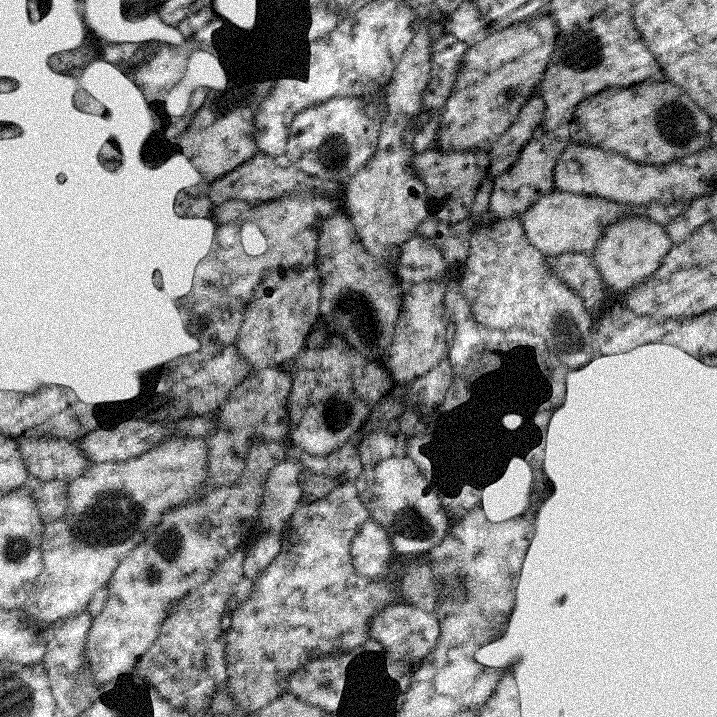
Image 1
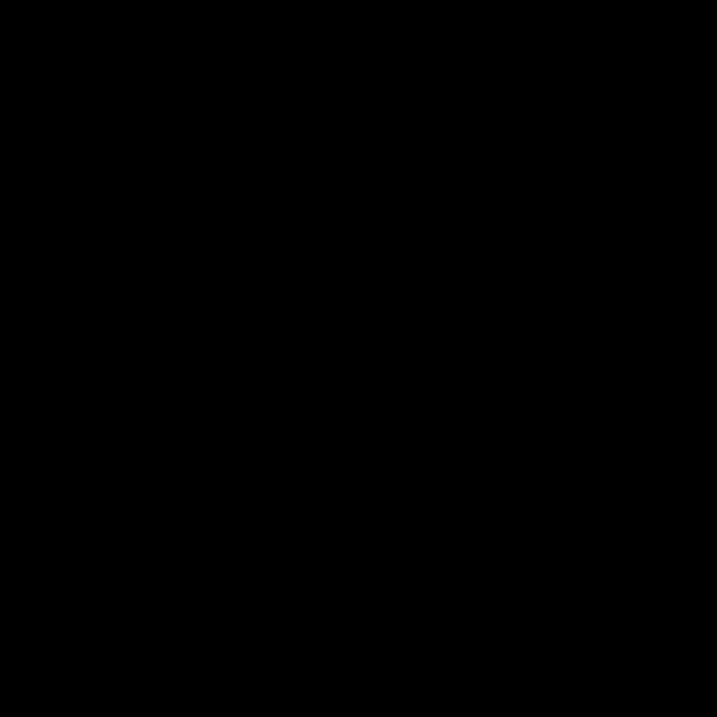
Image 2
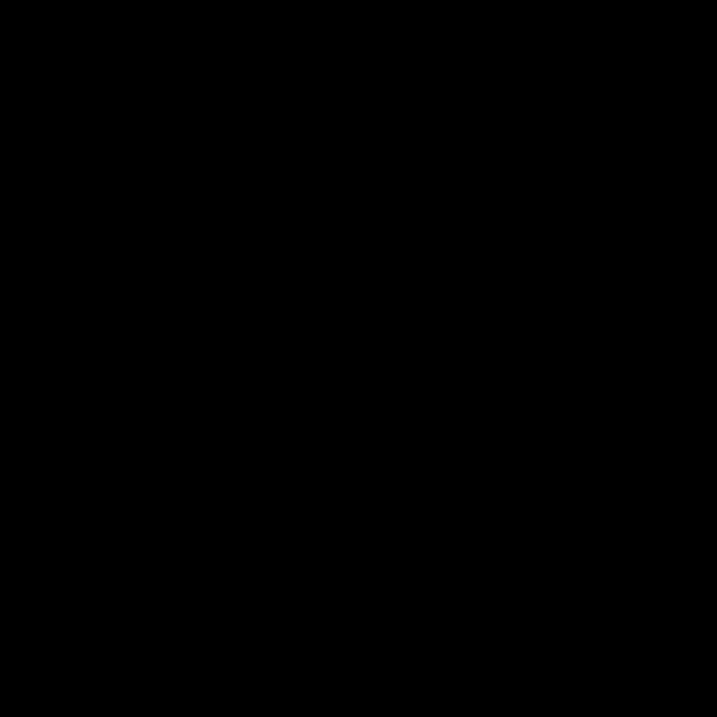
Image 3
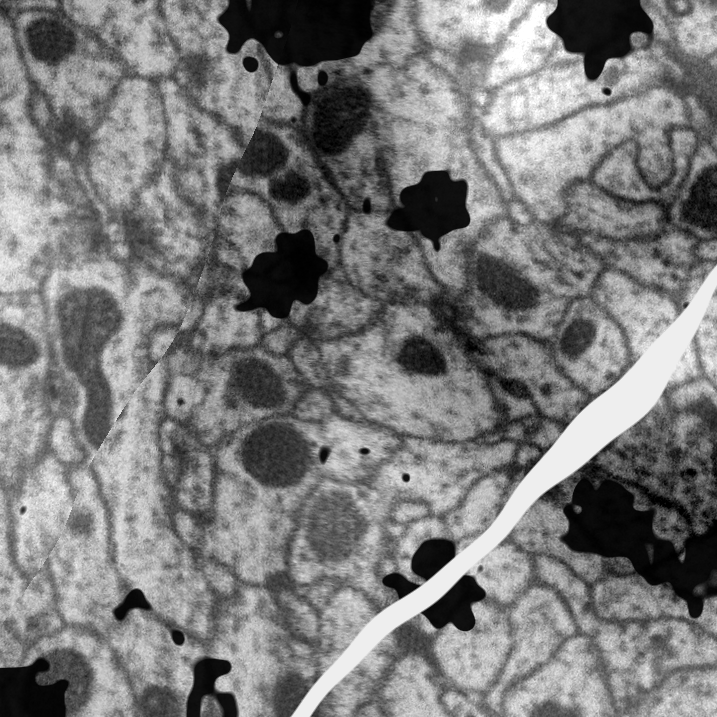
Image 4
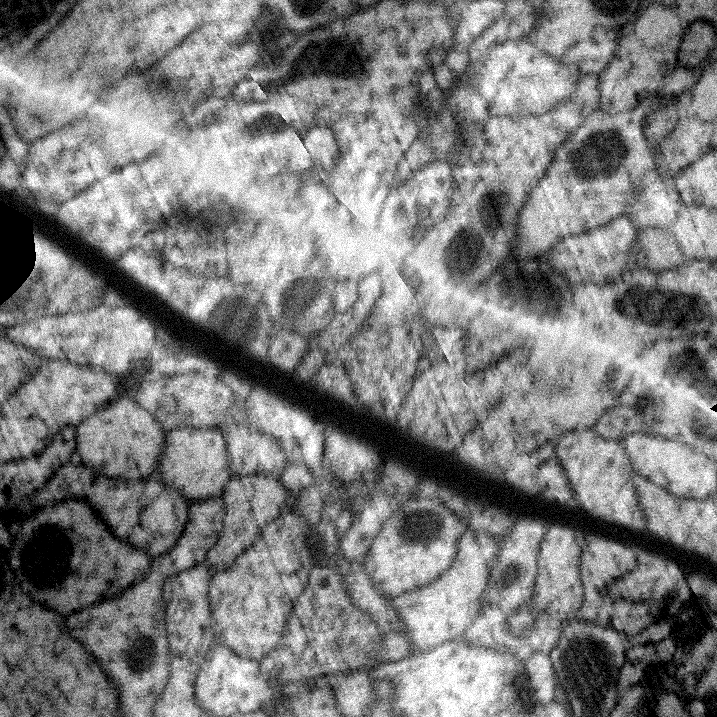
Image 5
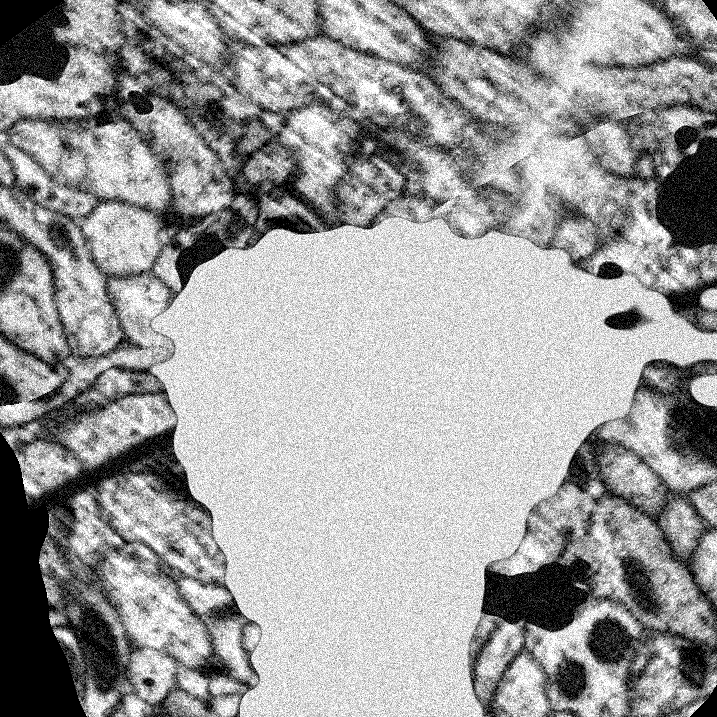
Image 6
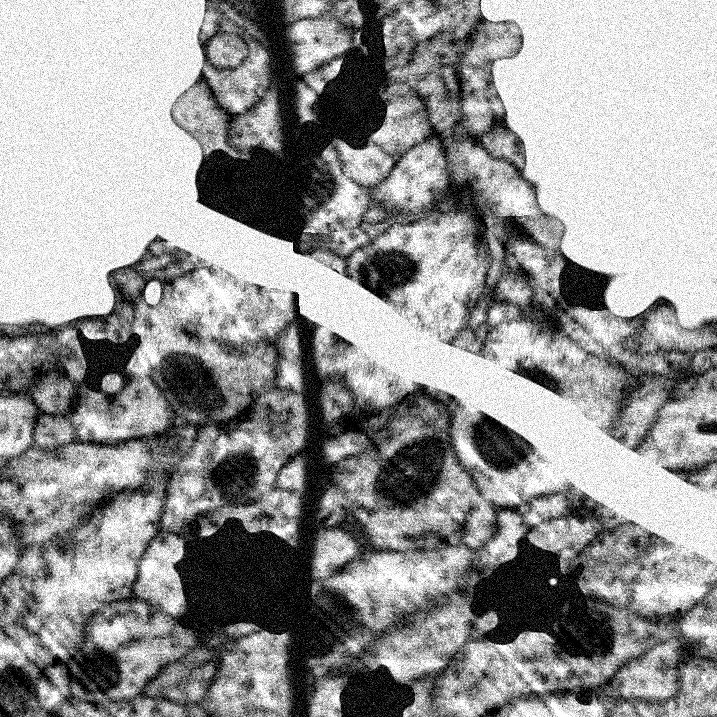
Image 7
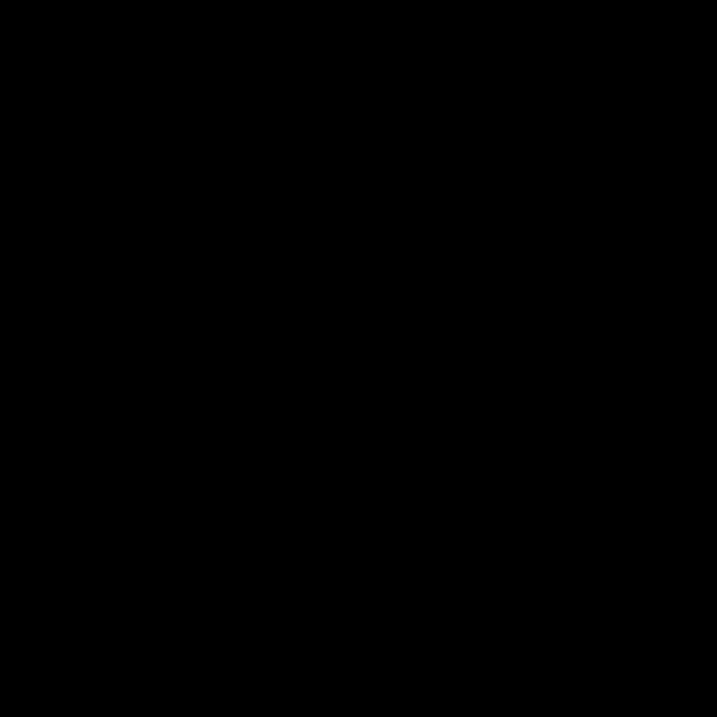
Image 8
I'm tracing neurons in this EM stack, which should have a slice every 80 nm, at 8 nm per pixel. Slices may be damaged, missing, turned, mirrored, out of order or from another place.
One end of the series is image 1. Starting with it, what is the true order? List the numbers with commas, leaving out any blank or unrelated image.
1, 6, 5, 4, 7

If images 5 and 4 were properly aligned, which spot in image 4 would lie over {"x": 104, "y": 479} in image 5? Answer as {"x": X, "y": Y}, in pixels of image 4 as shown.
{"x": 497, "y": 670}

